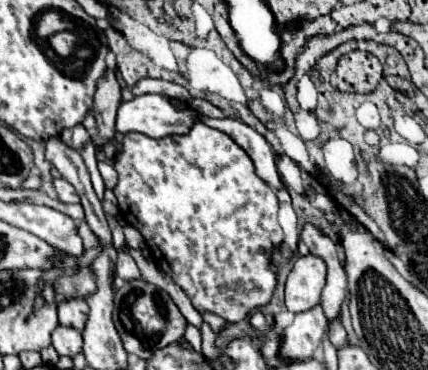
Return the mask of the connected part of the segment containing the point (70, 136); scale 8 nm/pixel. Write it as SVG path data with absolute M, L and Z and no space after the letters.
M79 124L79 126L75 126L75 128L65 130L65 132L61 134L61 140L63 140L69 148L73 148L73 150L83 150L83 146L91 140L91 136L89 136L87 130Z

